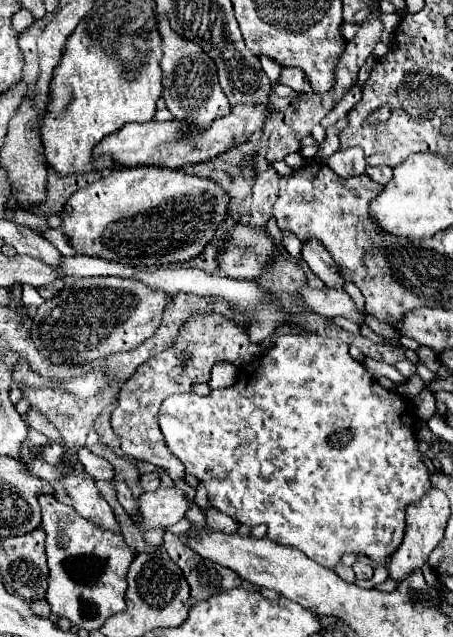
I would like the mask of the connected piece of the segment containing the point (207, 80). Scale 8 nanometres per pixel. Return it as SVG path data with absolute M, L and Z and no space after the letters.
M167 20L159 22L159 32L163 36L163 98L173 116L177 120L193 122L195 126L209 126L213 118L229 114L231 104L219 86L217 68L211 58L199 46L175 34Z

